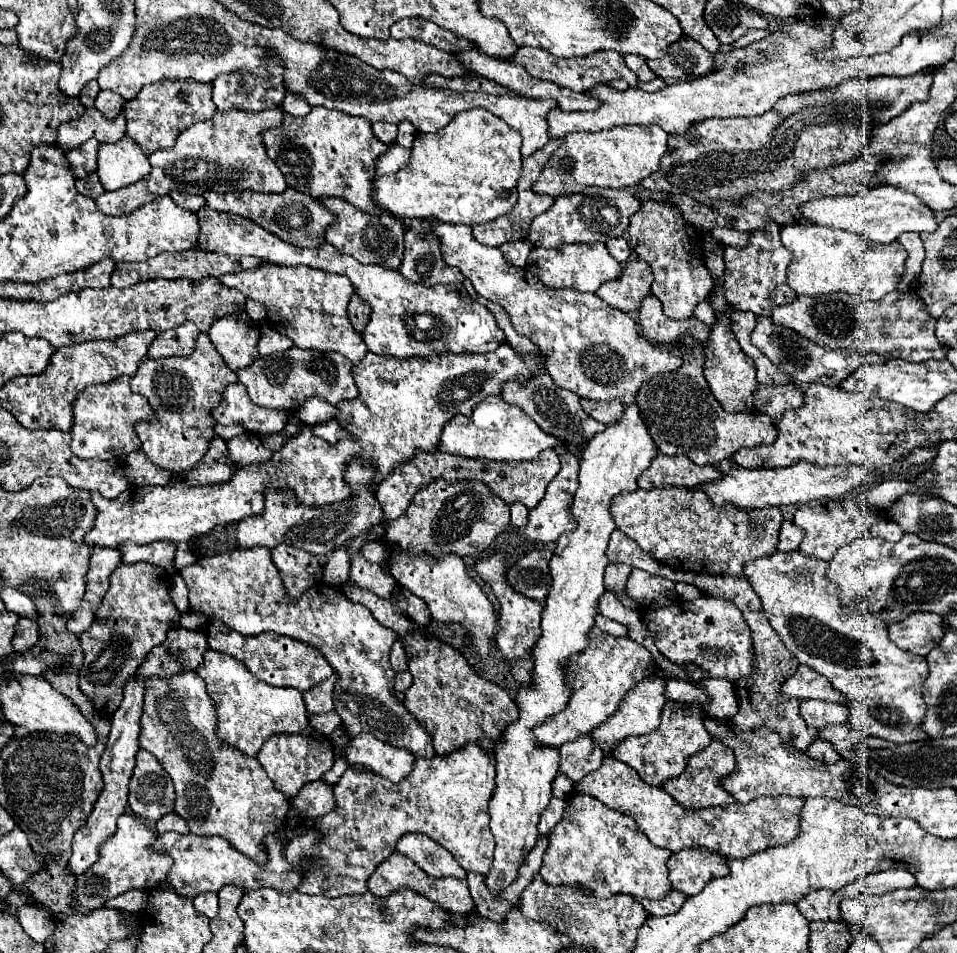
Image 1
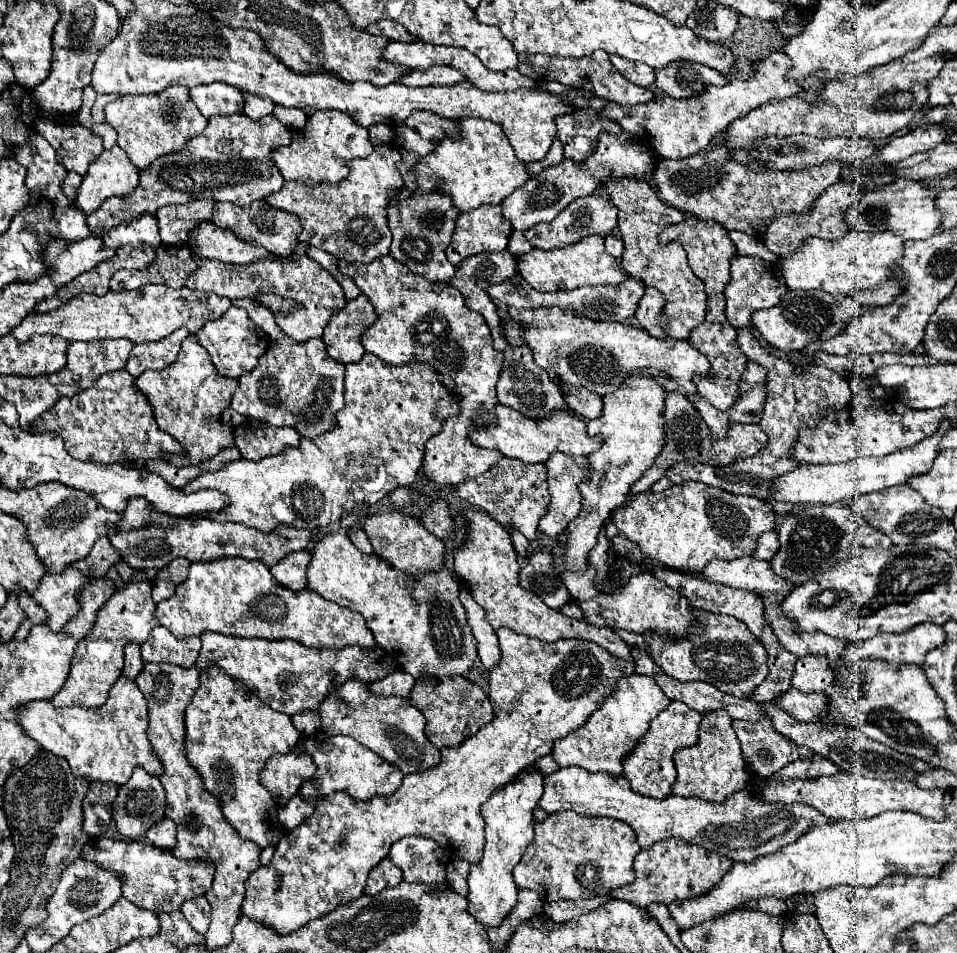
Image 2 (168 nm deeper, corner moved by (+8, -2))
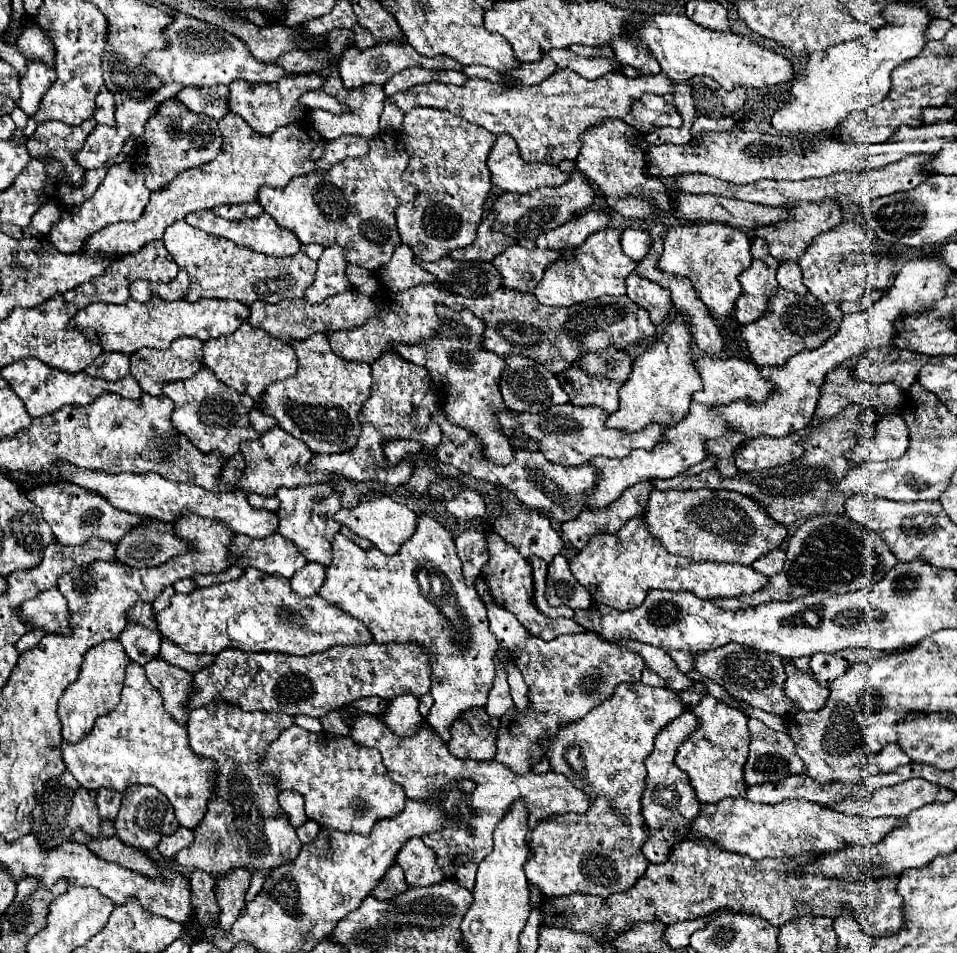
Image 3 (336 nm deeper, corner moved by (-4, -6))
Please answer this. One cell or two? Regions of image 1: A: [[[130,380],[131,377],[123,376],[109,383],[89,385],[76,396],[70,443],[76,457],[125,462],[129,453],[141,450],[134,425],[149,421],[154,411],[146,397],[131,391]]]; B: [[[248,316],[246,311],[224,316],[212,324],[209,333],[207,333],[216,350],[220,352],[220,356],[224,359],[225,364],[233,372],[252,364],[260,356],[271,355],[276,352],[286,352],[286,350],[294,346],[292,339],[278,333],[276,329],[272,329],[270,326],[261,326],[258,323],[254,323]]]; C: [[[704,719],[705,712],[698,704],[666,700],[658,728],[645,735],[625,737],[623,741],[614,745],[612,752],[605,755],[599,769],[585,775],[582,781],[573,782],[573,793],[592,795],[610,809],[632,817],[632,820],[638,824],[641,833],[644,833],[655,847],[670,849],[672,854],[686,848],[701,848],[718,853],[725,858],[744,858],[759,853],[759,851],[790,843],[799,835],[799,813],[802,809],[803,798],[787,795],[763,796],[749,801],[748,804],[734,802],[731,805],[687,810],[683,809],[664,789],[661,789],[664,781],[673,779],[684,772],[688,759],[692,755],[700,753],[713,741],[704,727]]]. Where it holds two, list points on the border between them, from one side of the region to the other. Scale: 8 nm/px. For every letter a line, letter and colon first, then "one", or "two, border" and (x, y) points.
A: one
B: two, border (261, 326), (256, 344), (257, 352), (260, 355)
C: two, border (610, 752), (613, 757), (618, 758), (633, 768), (649, 784), (660, 787)

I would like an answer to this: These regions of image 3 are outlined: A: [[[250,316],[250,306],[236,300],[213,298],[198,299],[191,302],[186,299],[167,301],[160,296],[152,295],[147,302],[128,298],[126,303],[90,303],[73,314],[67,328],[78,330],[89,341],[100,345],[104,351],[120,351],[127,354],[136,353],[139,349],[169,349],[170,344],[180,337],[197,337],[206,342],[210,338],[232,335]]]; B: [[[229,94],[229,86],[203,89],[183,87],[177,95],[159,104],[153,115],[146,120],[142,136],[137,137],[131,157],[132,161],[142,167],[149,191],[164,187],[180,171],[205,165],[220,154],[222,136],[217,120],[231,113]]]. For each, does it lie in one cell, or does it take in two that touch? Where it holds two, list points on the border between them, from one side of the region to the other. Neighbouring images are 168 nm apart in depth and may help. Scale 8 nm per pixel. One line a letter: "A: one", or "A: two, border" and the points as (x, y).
A: one
B: two, border (175, 95), (191, 110), (204, 113), (216, 120)

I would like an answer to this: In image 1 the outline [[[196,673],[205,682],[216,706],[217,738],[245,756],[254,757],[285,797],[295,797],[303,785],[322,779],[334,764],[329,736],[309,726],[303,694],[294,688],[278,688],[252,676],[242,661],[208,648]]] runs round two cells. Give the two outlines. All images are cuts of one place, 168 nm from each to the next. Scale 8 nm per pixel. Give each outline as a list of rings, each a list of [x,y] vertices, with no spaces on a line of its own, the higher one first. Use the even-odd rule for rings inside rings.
[[[208,648],[196,673],[205,682],[216,706],[217,738],[245,756],[256,758],[261,745],[275,733],[296,734],[309,726],[303,694],[294,688],[278,688],[252,676],[242,661]]]
[[[307,726],[300,733],[279,732],[270,736],[261,745],[260,752],[256,754],[256,759],[268,778],[276,786],[276,789],[284,793],[285,797],[291,798],[300,792],[303,785],[308,784],[310,781],[322,779],[322,776],[334,764],[335,756],[329,736],[322,735],[311,726]]]

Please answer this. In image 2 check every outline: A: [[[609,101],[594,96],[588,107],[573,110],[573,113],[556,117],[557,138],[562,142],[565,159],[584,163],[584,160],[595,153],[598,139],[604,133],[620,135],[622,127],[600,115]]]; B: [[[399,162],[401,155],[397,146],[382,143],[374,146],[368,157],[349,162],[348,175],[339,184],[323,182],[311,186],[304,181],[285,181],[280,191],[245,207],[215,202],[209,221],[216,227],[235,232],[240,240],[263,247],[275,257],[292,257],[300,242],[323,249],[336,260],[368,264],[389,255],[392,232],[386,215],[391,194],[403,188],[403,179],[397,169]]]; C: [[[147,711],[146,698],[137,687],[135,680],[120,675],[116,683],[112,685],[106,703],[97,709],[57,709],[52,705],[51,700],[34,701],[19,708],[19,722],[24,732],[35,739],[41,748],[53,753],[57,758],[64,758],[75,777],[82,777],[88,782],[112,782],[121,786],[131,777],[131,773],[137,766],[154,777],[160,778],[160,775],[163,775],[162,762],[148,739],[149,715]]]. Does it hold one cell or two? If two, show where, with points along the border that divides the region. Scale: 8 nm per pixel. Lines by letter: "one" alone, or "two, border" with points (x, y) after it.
A: one
B: two, border (262, 200), (271, 206), (286, 210), (296, 216), (301, 228), (297, 235), (299, 241)
C: one

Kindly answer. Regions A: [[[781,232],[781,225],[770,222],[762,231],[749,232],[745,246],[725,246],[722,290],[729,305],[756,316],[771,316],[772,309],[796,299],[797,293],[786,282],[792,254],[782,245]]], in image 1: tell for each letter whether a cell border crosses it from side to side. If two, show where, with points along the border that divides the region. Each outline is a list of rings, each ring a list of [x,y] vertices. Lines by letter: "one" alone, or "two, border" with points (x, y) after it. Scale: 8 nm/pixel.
A: one

